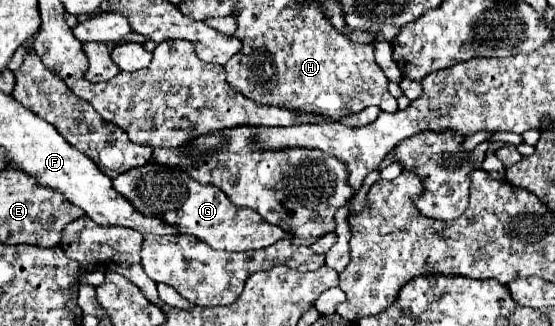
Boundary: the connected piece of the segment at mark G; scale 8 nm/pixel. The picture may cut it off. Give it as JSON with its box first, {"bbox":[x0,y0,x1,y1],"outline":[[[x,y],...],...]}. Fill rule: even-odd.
{"bbox":[112,162,290,252],"outline":[[[148,162],[142,168],[132,168],[118,178],[112,180],[114,188],[132,202],[136,210],[142,214],[160,218],[170,226],[176,226],[180,234],[196,236],[198,240],[206,242],[210,248],[226,250],[226,252],[246,252],[266,248],[278,240],[290,238],[288,232],[282,228],[266,222],[258,212],[250,208],[236,208],[216,186],[200,184],[184,170]]]}

